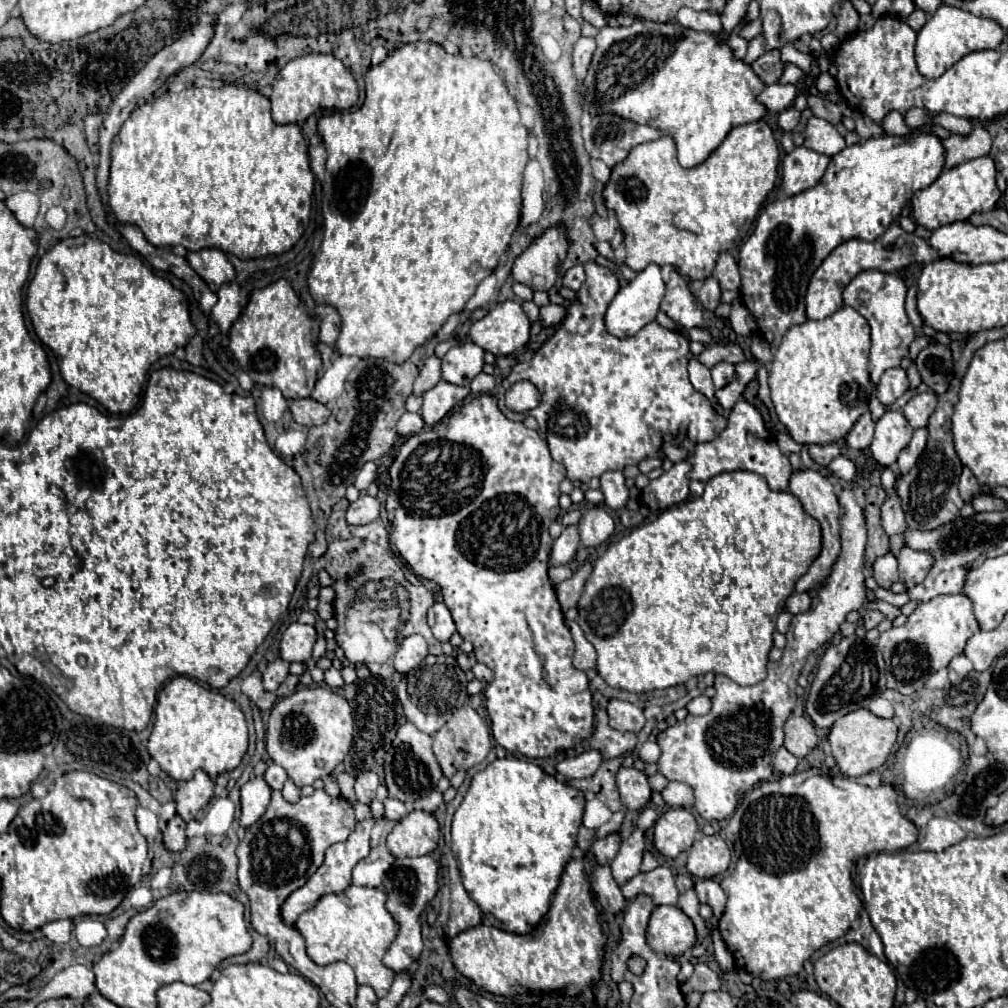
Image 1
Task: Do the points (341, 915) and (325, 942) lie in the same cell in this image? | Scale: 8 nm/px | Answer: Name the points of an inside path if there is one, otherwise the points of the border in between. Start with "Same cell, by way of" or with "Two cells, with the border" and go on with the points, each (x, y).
Same cell, by way of (327, 932)

